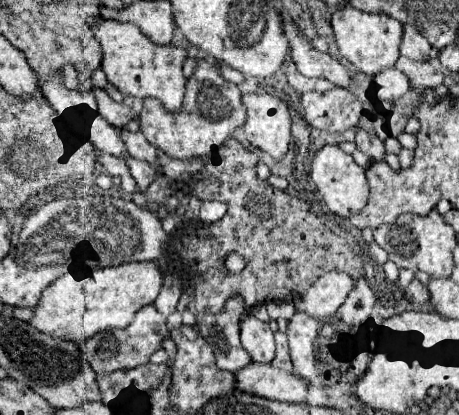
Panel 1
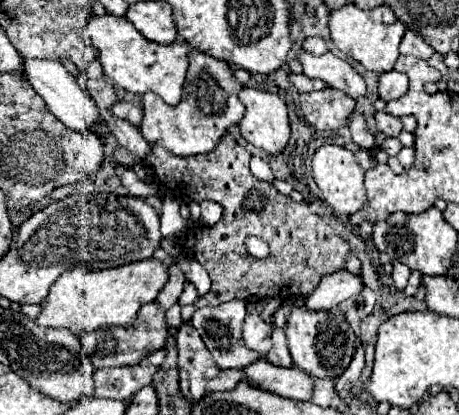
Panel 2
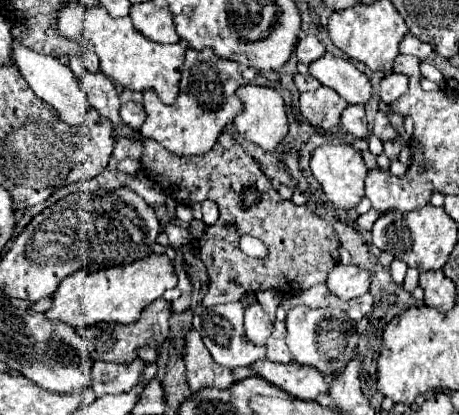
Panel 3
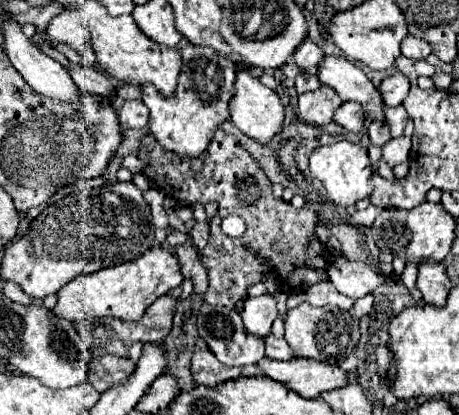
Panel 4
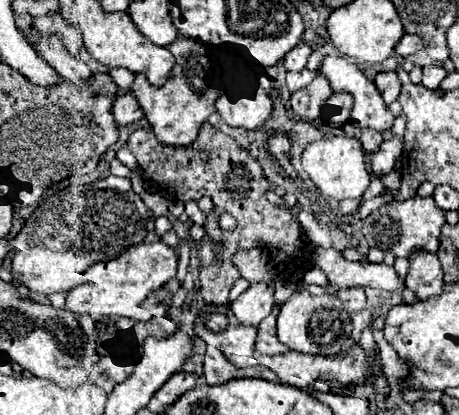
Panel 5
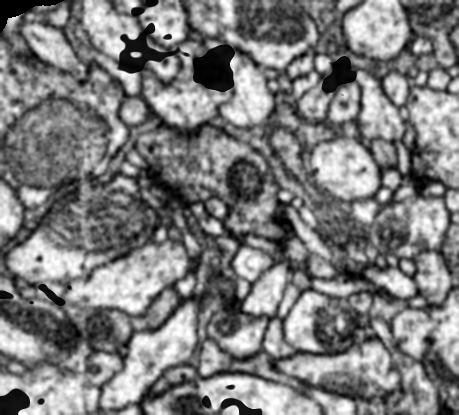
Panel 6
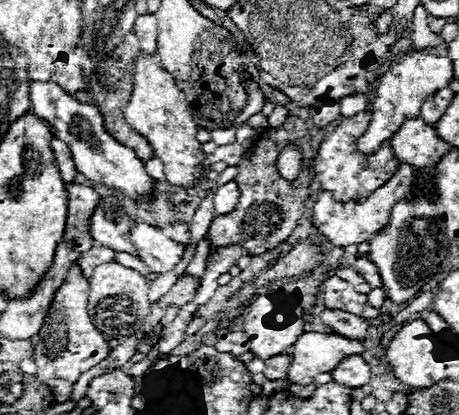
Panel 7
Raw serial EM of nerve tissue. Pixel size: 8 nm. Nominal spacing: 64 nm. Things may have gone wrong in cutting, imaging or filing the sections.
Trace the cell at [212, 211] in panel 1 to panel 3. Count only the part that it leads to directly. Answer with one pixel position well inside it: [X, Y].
[211, 216]

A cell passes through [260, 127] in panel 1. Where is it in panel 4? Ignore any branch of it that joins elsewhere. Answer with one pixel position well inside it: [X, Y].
[257, 112]

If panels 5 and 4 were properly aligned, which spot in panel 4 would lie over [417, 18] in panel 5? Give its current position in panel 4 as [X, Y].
[425, 21]

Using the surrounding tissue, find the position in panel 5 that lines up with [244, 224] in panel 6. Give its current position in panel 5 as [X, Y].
[236, 221]

